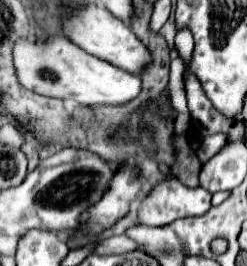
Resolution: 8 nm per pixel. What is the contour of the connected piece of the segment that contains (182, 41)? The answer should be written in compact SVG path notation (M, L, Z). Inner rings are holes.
M188 27L180 29L178 35L176 35L176 43L174 43L174 45L176 45L180 57L182 57L182 59L186 61L186 65L188 65L188 59L190 59L192 49L194 49L194 37L192 37L192 31L190 31Z

